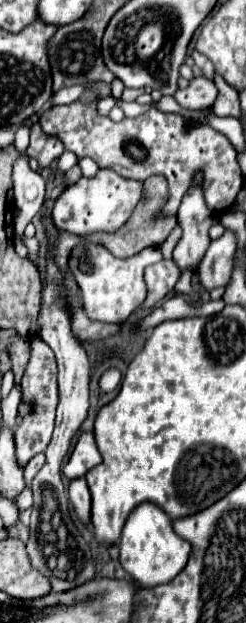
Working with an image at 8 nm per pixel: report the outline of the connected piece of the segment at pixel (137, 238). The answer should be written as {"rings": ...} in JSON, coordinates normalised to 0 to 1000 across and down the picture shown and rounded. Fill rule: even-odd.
{"rings":[[[630,279],[589,289],[589,318],[581,318],[581,324],[565,324],[565,331],[549,334],[549,343],[500,366],[484,366],[459,376],[419,372],[419,376],[370,376],[370,379],[394,388],[419,388],[419,395],[435,395],[435,401],[451,401],[451,408],[467,408],[476,414],[533,414],[533,411],[565,408],[565,401],[589,401],[606,395],[646,395],[679,385],[687,372],[720,363],[711,347],[654,347],[654,334],[671,331],[679,318],[687,318],[679,289],[654,279]]]}

